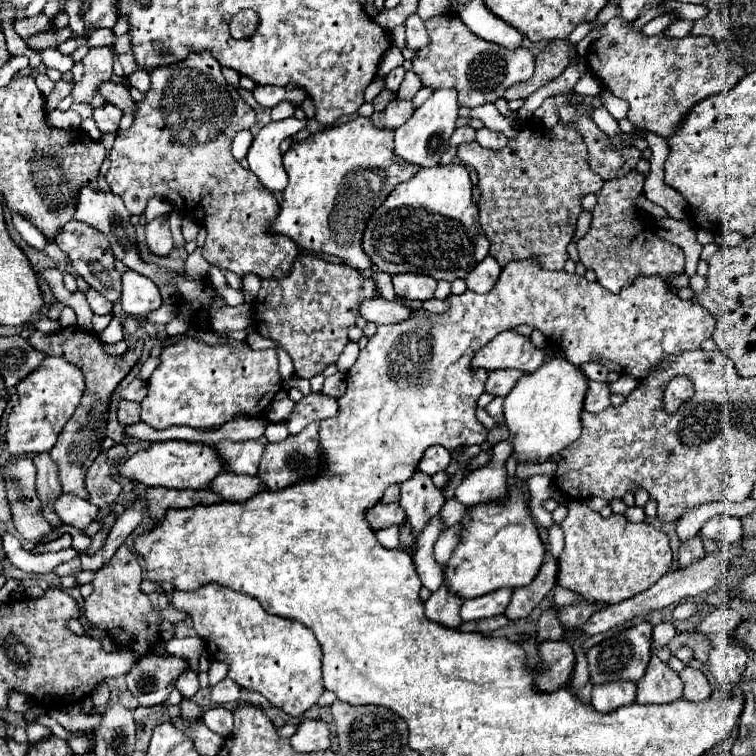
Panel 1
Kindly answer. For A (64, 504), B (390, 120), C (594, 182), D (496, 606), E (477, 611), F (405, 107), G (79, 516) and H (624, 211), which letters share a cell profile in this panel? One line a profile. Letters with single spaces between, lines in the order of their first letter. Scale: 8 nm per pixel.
A G
B F
C
D E
H

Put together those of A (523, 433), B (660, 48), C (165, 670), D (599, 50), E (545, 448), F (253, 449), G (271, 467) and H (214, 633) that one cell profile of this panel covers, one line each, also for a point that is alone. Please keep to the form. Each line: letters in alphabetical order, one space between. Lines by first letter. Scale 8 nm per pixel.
A E
B D
C
F
G
H

